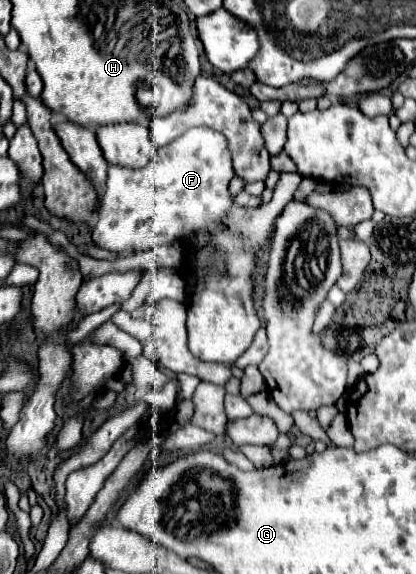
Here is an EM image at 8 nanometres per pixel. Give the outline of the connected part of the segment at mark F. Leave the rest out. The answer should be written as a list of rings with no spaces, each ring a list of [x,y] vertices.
[[[191,127],[183,135],[179,135],[173,143],[165,147],[153,145],[153,159],[141,167],[109,167],[107,189],[99,207],[99,223],[93,229],[93,241],[109,251],[121,253],[121,257],[133,255],[135,251],[153,249],[157,245],[173,243],[189,233],[199,233],[201,229],[211,229],[213,239],[211,245],[205,249],[225,253],[227,261],[227,277],[209,277],[197,279],[187,289],[187,333],[189,333],[189,351],[201,361],[215,361],[215,363],[235,363],[253,341],[255,331],[261,327],[261,321],[255,313],[251,303],[251,275],[255,269],[255,253],[271,239],[271,231],[275,227],[277,215],[283,207],[293,199],[297,185],[301,183],[301,175],[297,173],[281,173],[279,181],[273,189],[273,199],[257,209],[237,209],[231,205],[231,193],[227,185],[233,177],[231,155],[225,143],[225,137],[209,127]]]

